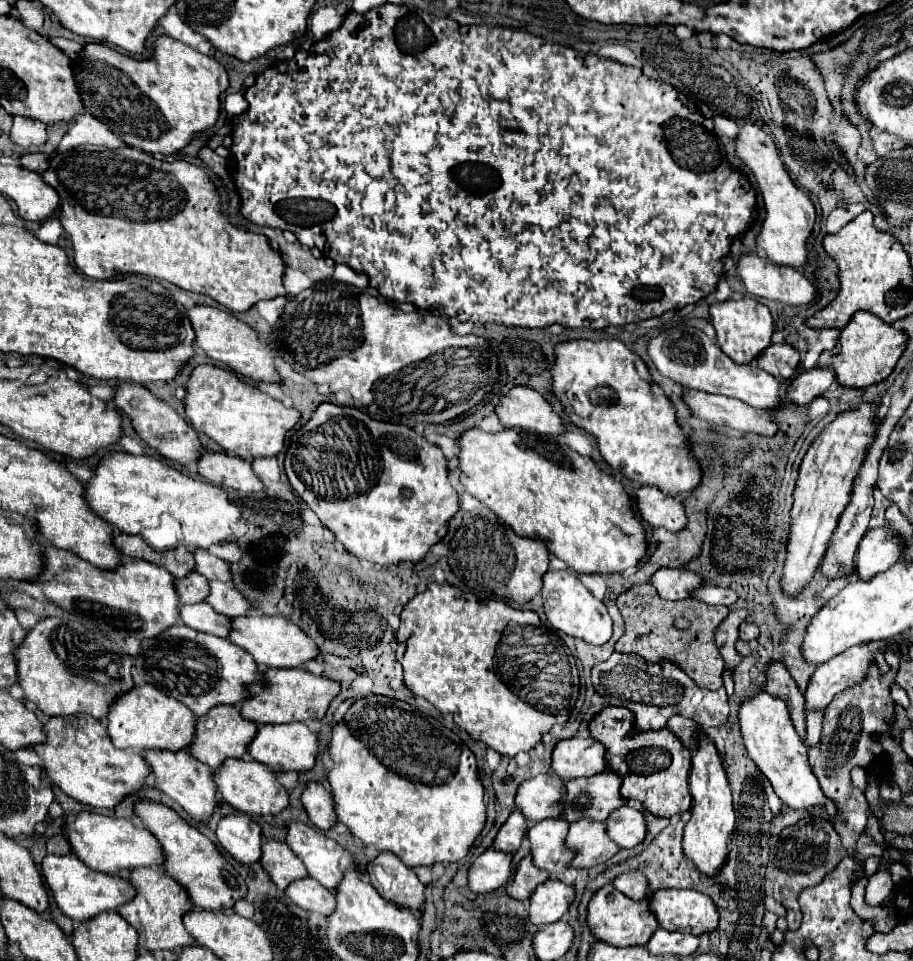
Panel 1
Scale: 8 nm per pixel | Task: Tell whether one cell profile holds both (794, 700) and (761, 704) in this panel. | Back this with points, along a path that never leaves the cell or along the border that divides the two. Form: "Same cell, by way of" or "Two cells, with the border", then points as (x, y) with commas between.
Two cells, with the border (763, 688), (769, 691), (770, 695), (778, 696), (778, 699), (782, 699), (786, 703), (792, 723), (796, 728), (796, 733), (803, 740)

